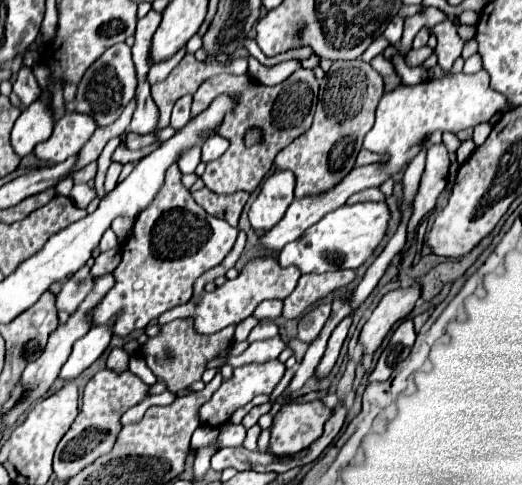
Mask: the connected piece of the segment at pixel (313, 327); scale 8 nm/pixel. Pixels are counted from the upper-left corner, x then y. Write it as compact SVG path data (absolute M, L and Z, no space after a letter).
M325 302L319 304L315 310L311 310L309 314L305 314L299 320L299 340L305 344L311 344L321 332L321 328L325 326L325 320L329 318L329 314L331 314L331 304L325 304Z

